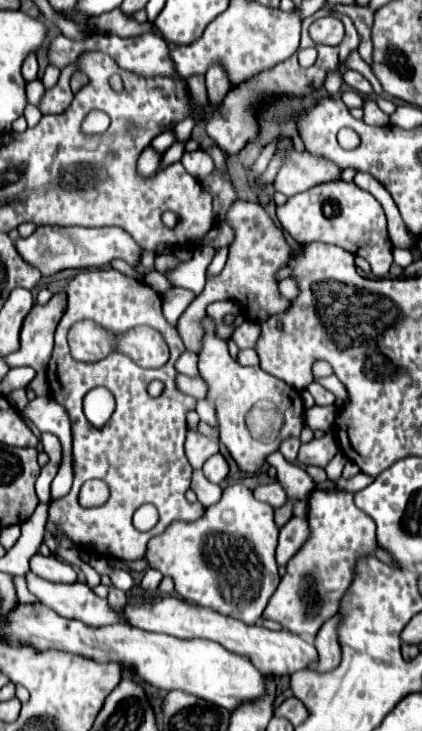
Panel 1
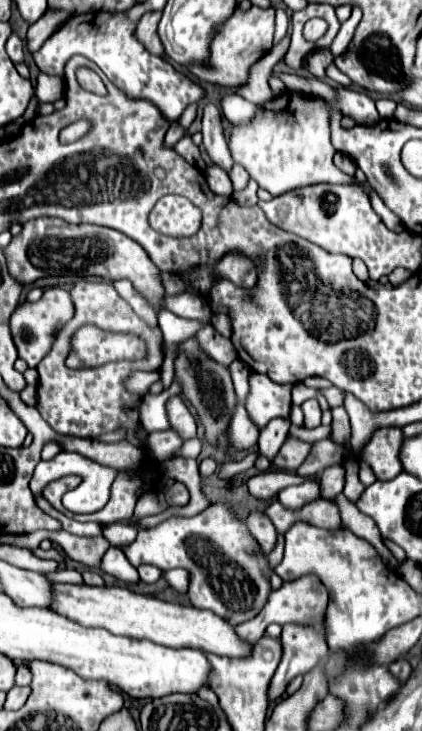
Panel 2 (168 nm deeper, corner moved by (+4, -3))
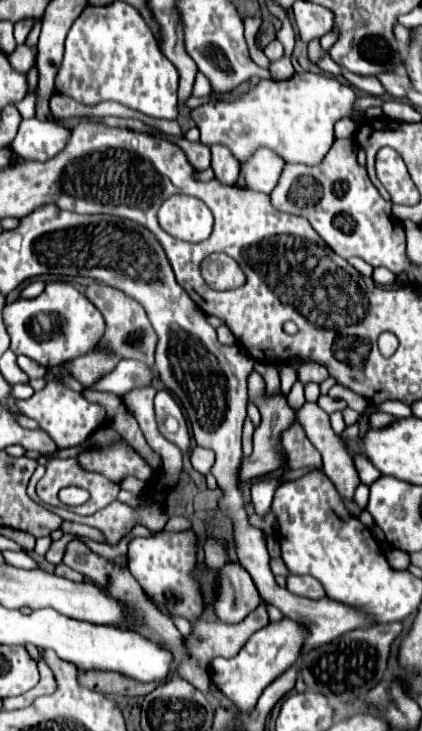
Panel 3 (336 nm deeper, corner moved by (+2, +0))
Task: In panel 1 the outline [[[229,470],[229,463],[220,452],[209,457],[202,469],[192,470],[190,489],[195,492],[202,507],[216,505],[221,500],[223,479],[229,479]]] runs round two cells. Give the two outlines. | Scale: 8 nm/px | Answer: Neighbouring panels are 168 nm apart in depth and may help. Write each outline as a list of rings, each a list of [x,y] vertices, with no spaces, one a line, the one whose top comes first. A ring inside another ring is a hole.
[[[214,453],[205,464],[202,465],[202,471],[205,477],[211,481],[211,483],[223,485],[223,479],[229,479],[229,463],[226,461],[222,453]]]
[[[202,469],[192,470],[192,481],[190,483],[190,489],[195,492],[197,502],[202,507],[209,507],[216,505],[221,500],[223,491],[223,485],[211,483]]]

